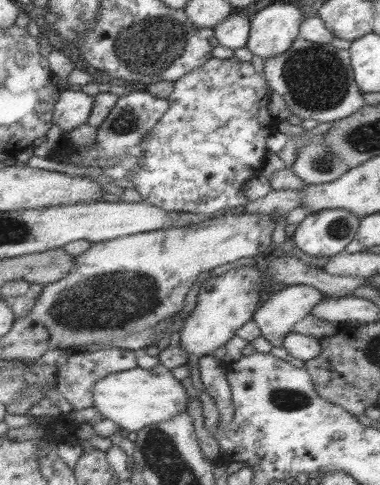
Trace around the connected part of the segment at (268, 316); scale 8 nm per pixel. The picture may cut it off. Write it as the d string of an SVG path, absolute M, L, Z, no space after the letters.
M298 284L290 287L273 288L263 299L253 320L274 347L283 344L285 335L307 317L322 300L324 293L310 285Z

